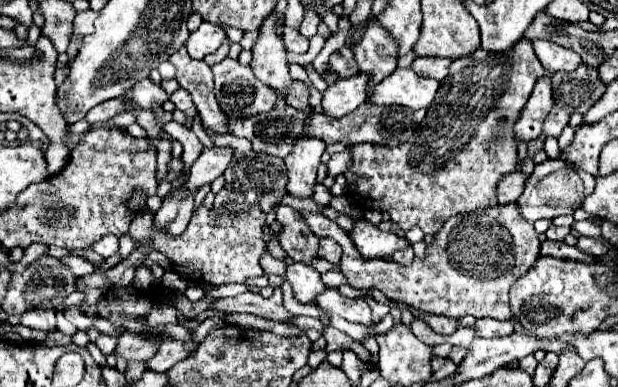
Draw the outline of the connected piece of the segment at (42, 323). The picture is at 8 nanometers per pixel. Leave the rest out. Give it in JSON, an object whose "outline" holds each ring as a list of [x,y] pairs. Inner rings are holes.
{"outline":[[[39,309],[39,311],[31,311],[31,313],[23,313],[21,317],[21,325],[37,329],[37,331],[45,331],[51,333],[57,329],[57,321],[55,321],[55,311],[53,309]]]}

